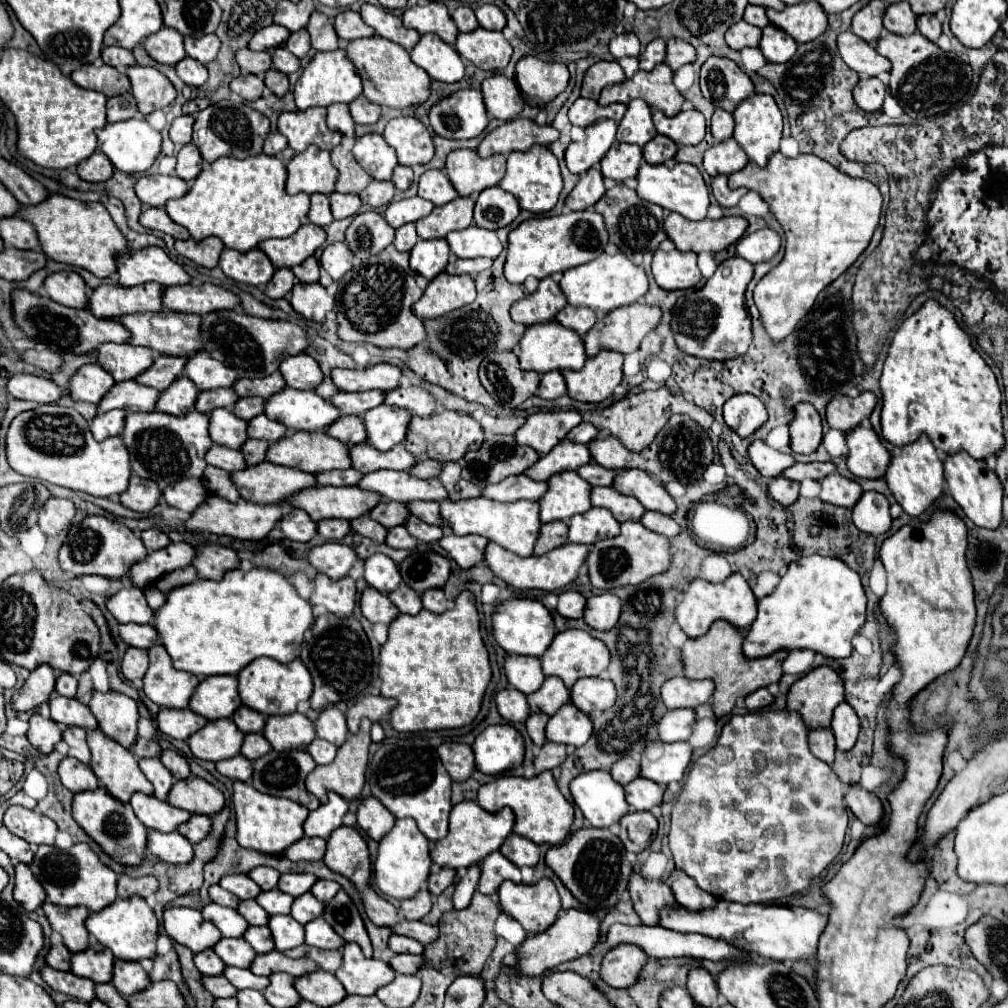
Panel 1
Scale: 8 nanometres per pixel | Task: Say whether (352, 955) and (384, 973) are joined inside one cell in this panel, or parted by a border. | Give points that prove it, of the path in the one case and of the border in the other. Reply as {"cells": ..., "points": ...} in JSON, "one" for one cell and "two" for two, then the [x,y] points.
{"cells":"one","points":[[348,962],[371,975]]}

